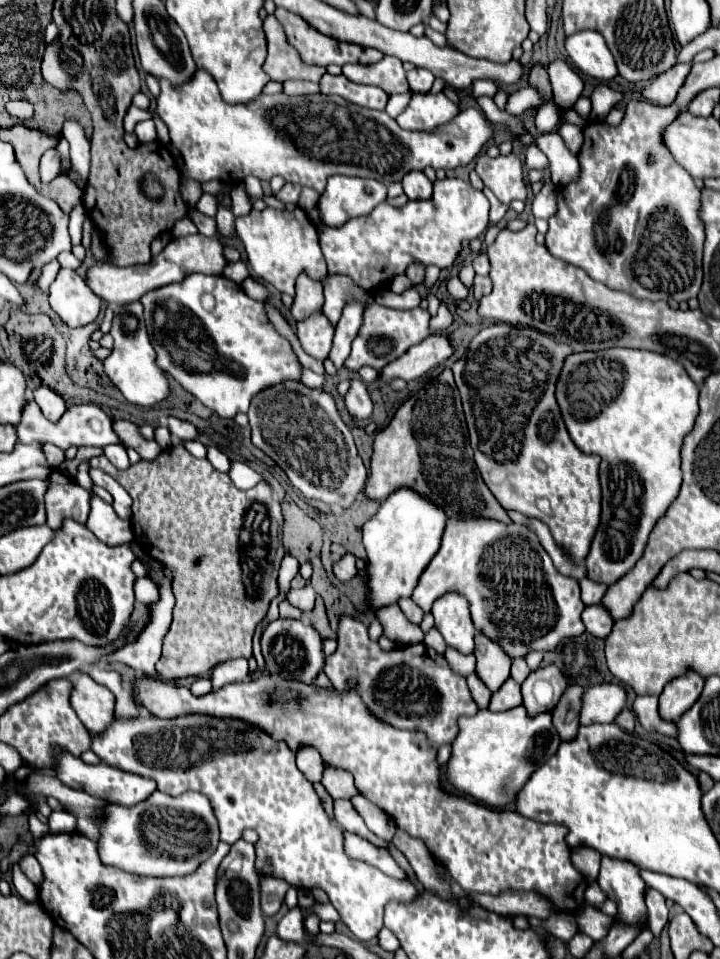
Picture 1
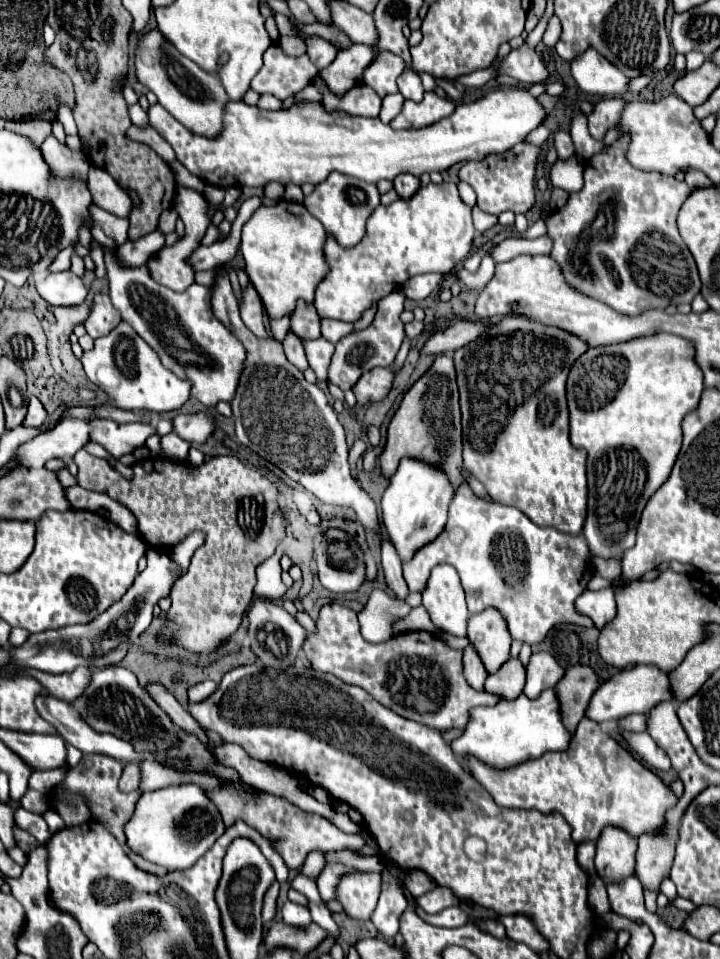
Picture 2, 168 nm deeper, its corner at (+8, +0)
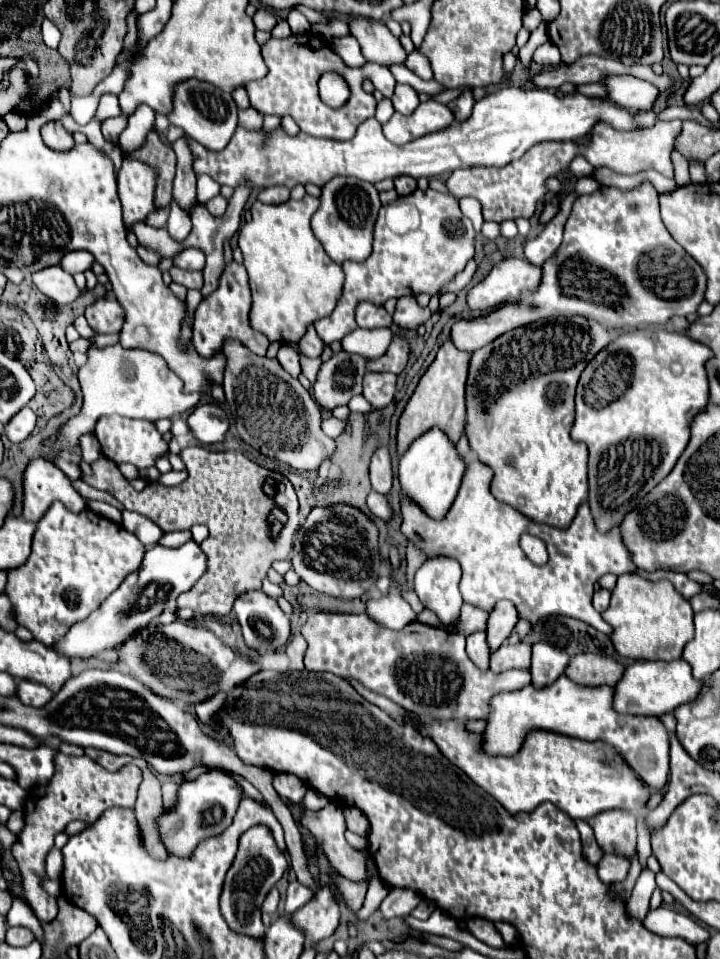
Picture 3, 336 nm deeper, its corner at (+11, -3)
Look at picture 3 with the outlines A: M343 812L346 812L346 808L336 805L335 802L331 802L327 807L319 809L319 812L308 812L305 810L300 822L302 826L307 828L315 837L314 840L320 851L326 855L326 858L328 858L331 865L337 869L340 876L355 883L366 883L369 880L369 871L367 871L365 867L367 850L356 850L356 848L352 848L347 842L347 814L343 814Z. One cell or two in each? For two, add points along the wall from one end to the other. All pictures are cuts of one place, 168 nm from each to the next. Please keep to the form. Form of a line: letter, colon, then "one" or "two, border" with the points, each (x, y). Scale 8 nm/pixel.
A: one

